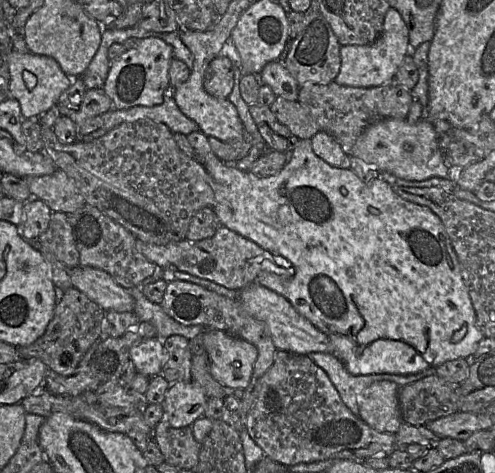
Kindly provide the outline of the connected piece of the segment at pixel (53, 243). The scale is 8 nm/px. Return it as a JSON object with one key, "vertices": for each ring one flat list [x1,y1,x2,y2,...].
{"vertices":[[52,211,49,226,38,241,70,269,80,265,80,254,66,213]]}

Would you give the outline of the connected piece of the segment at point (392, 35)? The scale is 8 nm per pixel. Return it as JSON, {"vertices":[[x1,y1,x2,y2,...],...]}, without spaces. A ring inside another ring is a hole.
{"vertices":[[390,7,387,11,381,36,369,45,341,46,341,68,335,81,348,87,373,88,394,80,398,67,409,50,408,28,400,13]]}

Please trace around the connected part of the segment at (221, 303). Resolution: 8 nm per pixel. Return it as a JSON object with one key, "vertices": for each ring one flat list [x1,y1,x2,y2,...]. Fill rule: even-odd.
{"vertices":[[174,279,169,281,164,299,160,305,170,317,183,325,201,325,205,329,221,330,254,345,257,349,257,358,254,363,253,378,260,379,272,366,277,348,266,325,247,313,236,299,219,295,189,281]]}

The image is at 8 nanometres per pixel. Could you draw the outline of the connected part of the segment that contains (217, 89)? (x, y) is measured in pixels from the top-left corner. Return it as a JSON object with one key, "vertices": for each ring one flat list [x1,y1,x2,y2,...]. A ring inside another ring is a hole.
{"vertices":[[218,55,211,60,205,71,203,85,208,94,228,99,234,87,234,66,229,57]]}

